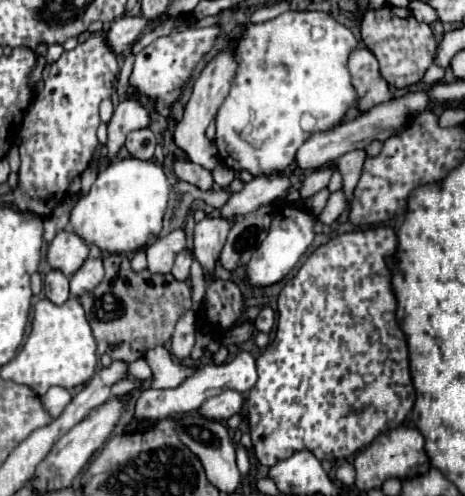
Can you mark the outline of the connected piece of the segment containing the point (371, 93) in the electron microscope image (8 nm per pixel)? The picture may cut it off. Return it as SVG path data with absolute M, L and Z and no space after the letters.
M368 49L354 51L350 55L348 69L352 73L352 83L358 91L358 107L362 111L368 111L374 105L390 101L388 83L380 75L378 61Z

